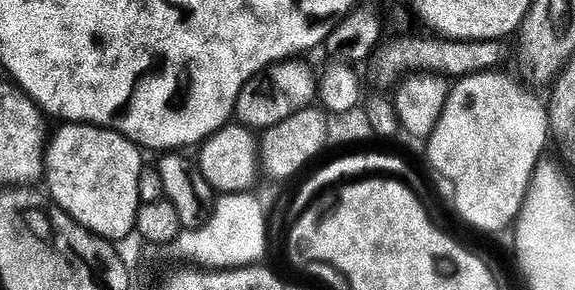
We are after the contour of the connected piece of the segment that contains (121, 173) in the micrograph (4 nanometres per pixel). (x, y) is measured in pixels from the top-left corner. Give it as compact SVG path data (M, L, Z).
M64 123L59 128L53 137L51 134L43 155L42 177L48 180L47 196L56 200L57 210L67 212L92 235L113 243L131 238L141 206L138 175L146 167L141 146L99 125Z

